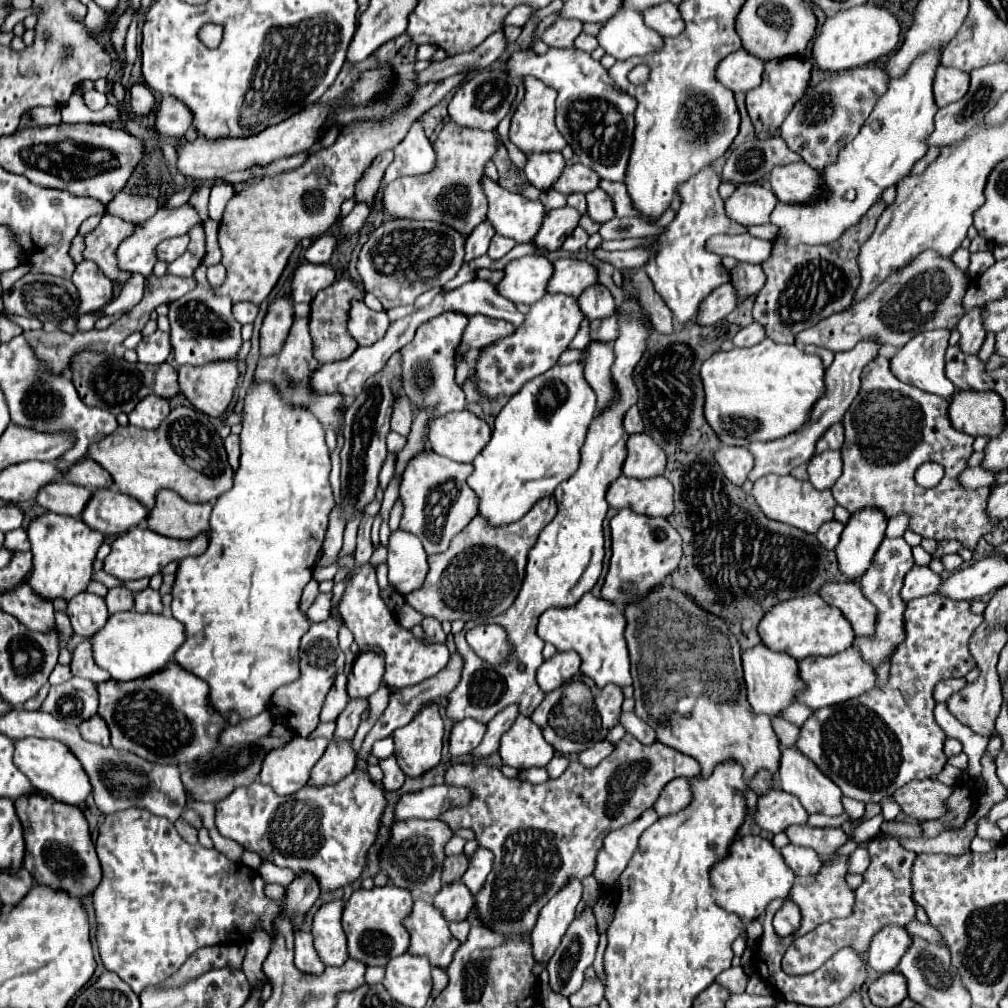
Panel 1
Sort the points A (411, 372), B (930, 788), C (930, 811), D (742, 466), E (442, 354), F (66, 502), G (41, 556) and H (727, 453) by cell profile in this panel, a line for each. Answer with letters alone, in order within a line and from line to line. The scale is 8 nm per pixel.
A E
B C
D H
F
G

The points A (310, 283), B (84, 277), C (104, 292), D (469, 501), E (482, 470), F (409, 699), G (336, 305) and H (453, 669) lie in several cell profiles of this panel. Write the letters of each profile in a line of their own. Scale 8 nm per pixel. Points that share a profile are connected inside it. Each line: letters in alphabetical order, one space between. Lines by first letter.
A
B C
D
E
F H
G

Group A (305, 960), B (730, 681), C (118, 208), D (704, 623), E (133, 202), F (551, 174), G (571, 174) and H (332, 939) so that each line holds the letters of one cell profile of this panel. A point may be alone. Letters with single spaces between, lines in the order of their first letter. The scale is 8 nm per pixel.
A
B D
C E
F
G
H

